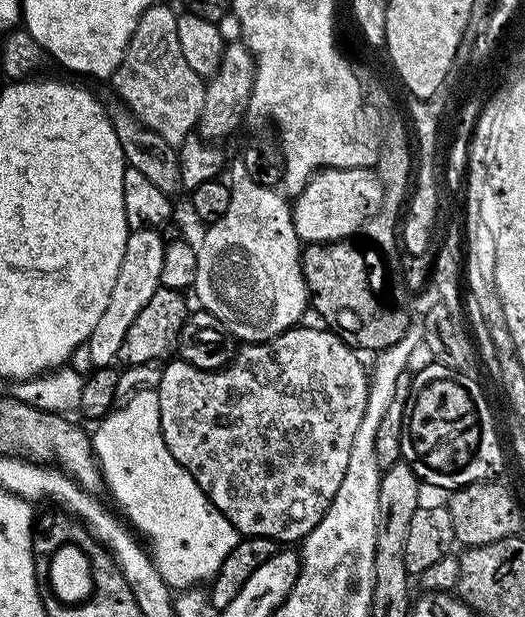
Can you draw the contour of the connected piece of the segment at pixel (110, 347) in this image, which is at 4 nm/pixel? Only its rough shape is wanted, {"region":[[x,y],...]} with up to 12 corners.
{"region":[[134,229],[87,342],[94,366],[117,361],[135,315],[161,285],[166,244]]}

